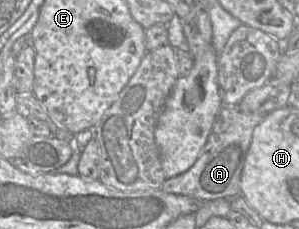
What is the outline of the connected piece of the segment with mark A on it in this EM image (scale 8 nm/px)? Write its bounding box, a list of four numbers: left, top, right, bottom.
[160,104,269,201]

